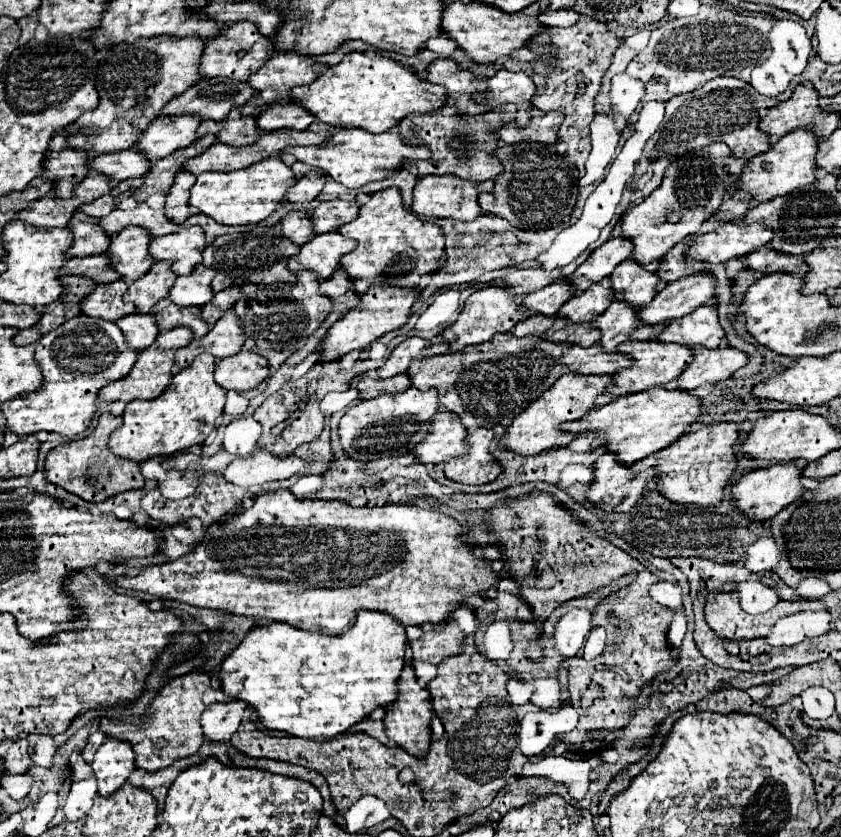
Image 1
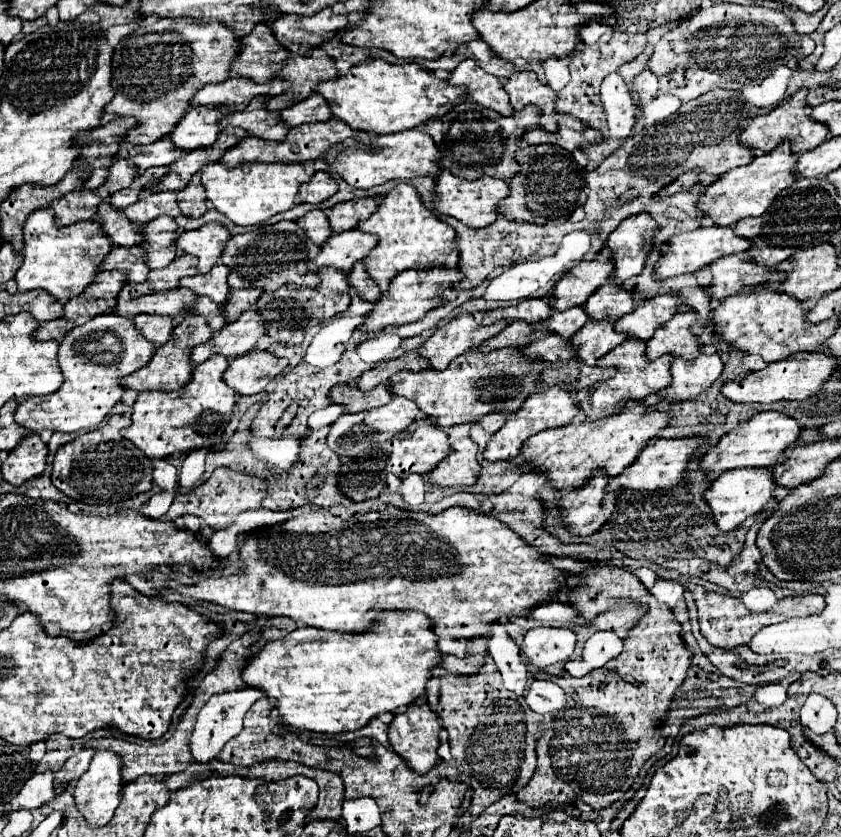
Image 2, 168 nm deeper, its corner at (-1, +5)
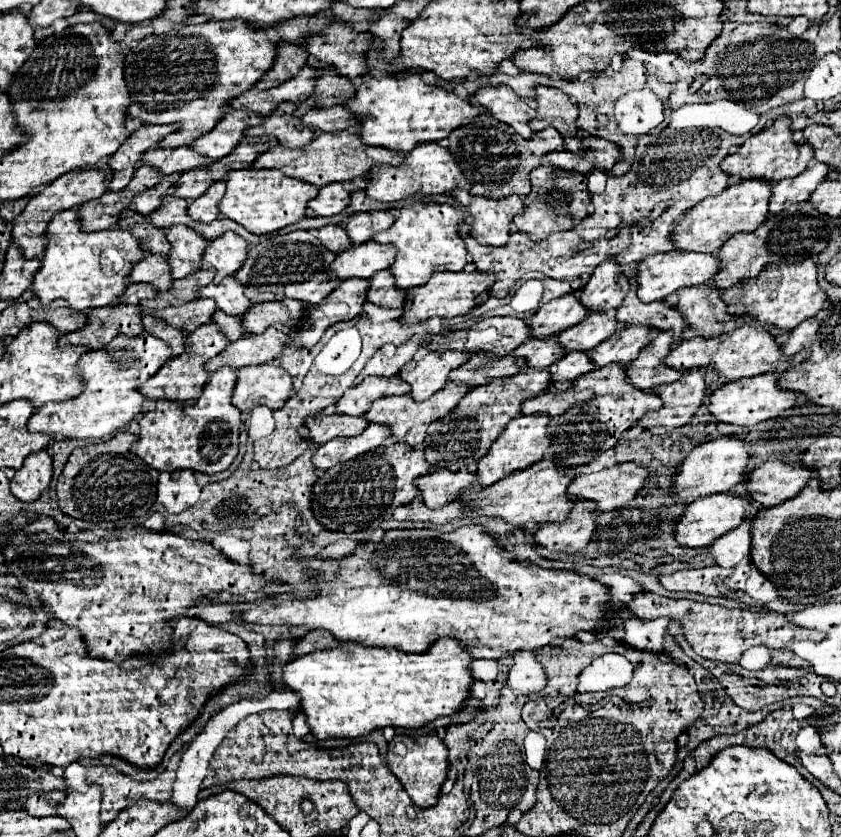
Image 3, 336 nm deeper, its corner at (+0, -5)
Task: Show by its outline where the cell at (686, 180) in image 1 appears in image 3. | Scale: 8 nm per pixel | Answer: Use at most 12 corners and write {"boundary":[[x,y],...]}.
{"boundary":[[616,259],[594,269],[580,299],[592,311],[620,307],[630,281]]}

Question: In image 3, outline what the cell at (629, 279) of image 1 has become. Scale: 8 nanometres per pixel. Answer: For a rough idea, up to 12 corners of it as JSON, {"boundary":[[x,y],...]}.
{"boundary":[[592,311],[558,339],[566,351],[590,351],[616,331],[614,317]]}

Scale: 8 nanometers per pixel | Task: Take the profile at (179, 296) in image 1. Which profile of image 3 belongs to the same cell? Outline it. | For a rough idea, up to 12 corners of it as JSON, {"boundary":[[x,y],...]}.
{"boundary":[[226,277],[198,297],[210,297],[228,315],[242,315],[252,301],[244,287]]}

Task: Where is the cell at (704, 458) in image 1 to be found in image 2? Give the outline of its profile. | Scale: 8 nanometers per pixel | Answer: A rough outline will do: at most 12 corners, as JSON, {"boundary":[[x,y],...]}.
{"boundary":[[703,437],[653,439],[607,491],[683,483]]}

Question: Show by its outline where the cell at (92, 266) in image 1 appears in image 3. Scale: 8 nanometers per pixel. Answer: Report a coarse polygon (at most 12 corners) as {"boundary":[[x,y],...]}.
{"boundary":[[146,253],[130,271],[132,283],[170,289],[164,253]]}

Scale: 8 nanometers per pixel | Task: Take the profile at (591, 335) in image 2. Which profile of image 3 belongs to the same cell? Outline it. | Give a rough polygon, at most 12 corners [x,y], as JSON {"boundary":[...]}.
{"boundary":[[570,351],[550,365],[552,381],[574,381],[594,369],[586,351]]}

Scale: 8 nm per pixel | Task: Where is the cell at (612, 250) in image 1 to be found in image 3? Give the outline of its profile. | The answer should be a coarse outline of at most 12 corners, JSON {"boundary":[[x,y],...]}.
{"boundary":[[576,293],[542,305],[534,337],[548,337],[582,321],[590,309]]}

